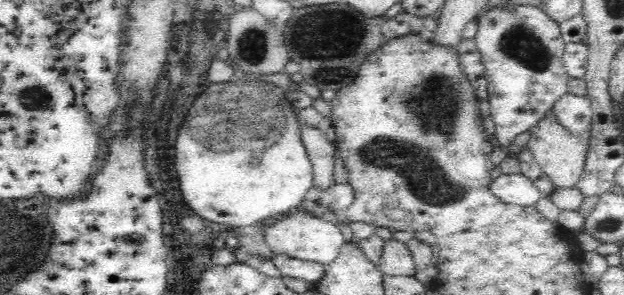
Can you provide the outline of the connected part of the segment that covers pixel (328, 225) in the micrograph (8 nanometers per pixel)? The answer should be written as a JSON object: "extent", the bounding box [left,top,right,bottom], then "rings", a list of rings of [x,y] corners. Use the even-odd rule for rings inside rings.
{"extent":[262,210,346,264],"rings":[[[297,210],[285,213],[275,223],[269,225],[262,232],[265,242],[276,252],[277,255],[287,255],[289,258],[298,258],[313,262],[329,264],[335,260],[340,248],[346,243],[339,226],[330,221],[326,216],[315,216],[305,210]]]}

